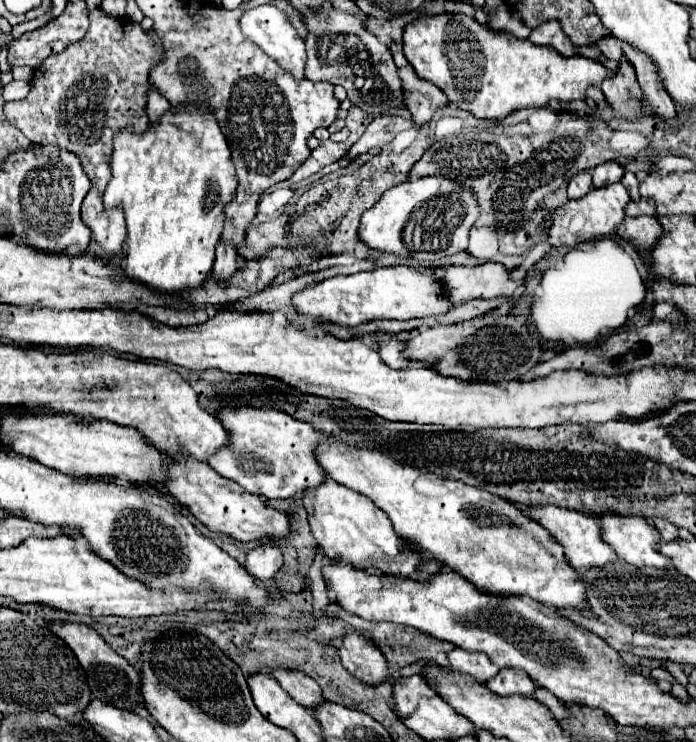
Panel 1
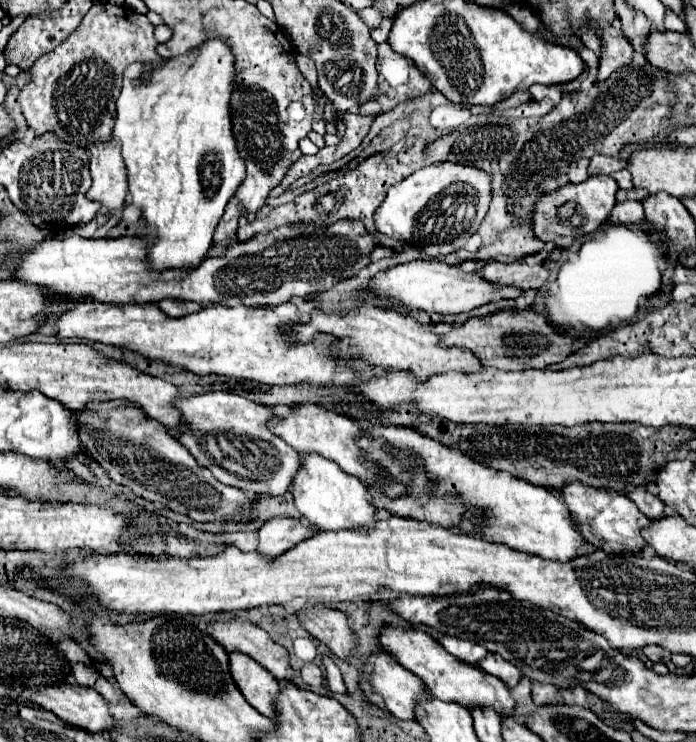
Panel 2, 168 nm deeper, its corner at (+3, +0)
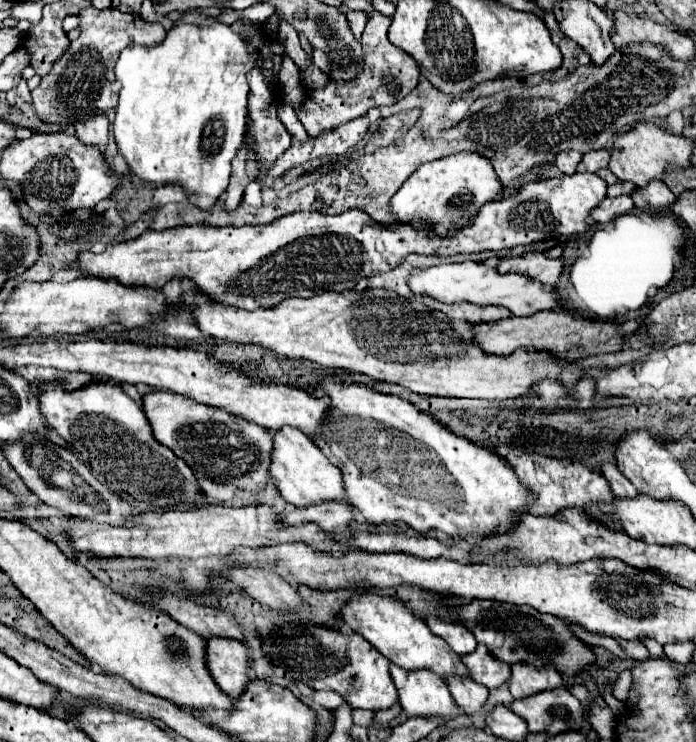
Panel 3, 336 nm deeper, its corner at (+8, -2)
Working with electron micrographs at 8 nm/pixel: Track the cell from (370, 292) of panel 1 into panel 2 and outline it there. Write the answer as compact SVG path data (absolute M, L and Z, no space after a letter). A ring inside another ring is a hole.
M414 260L408 264L398 264L394 268L388 268L386 272L380 272L378 276L372 278L370 290L410 310L426 310L426 312L438 312L438 314L470 312L494 300L518 298L524 292L514 286L490 284L488 280L482 280L476 272L464 274L458 270L458 266L450 266L446 262L436 262L436 260Z

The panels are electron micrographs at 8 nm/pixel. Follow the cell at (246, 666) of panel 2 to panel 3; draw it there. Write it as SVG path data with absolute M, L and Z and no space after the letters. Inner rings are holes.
M209 638L207 662L215 682L233 700L237 700L245 692L245 688L253 682L253 678L249 676L247 646L237 640Z

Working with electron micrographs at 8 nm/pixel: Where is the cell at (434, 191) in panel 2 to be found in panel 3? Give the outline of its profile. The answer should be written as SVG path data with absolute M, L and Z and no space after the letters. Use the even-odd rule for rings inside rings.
M453 154L419 166L389 200L389 212L399 224L421 230L435 228L435 234L451 236L469 226L477 216L477 210L493 200L499 190L501 184L487 158L481 158L479 154Z

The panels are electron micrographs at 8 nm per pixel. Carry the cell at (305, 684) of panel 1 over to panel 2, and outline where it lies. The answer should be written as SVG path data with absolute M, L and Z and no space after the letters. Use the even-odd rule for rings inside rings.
M250 620L210 622L210 636L218 640L226 652L246 652L258 664L262 664L278 682L288 682L294 674L290 658L284 646L270 640L270 636L254 626Z

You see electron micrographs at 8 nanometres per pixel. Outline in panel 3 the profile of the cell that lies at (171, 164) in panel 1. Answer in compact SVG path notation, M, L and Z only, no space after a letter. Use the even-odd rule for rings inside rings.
M197 12L183 14L167 32L161 46L129 46L125 52L121 52L115 66L121 92L113 134L129 170L153 186L181 186L189 198L209 196L211 200L219 200L229 184L231 160L245 140L249 94L245 74L251 68L253 58L249 58L241 36L227 24L217 24L213 18Z

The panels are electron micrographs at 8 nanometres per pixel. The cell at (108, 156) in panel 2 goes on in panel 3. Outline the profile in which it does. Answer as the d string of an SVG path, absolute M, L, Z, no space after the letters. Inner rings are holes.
M91 118L89 122L81 122L75 126L75 136L87 144L99 148L99 152L107 150L109 144L109 120L107 118Z

